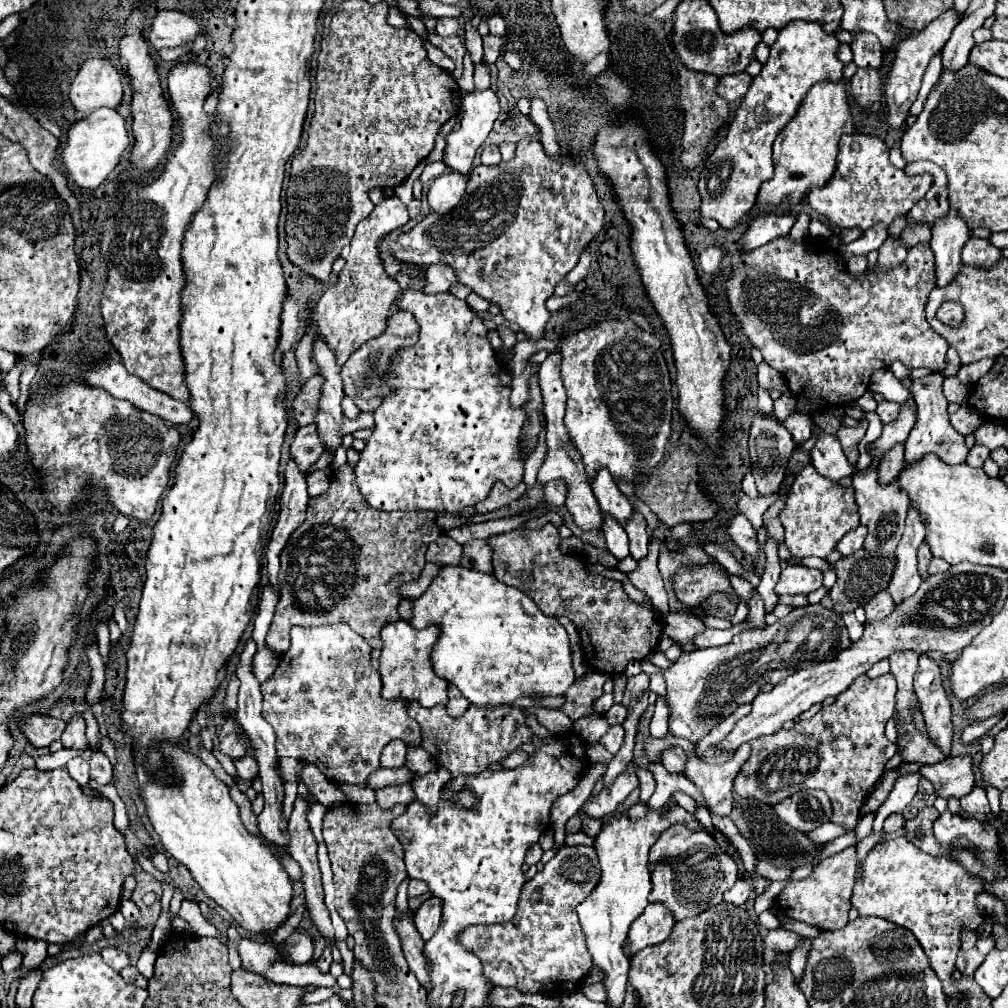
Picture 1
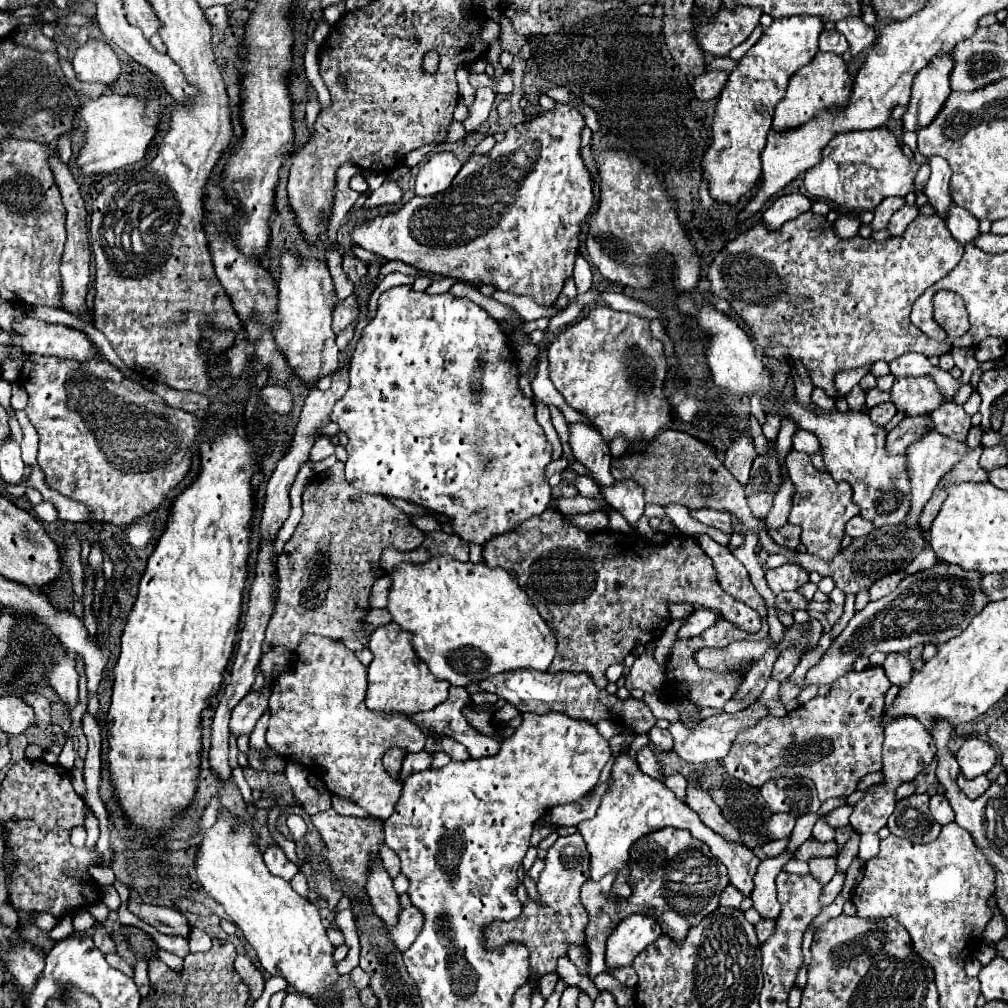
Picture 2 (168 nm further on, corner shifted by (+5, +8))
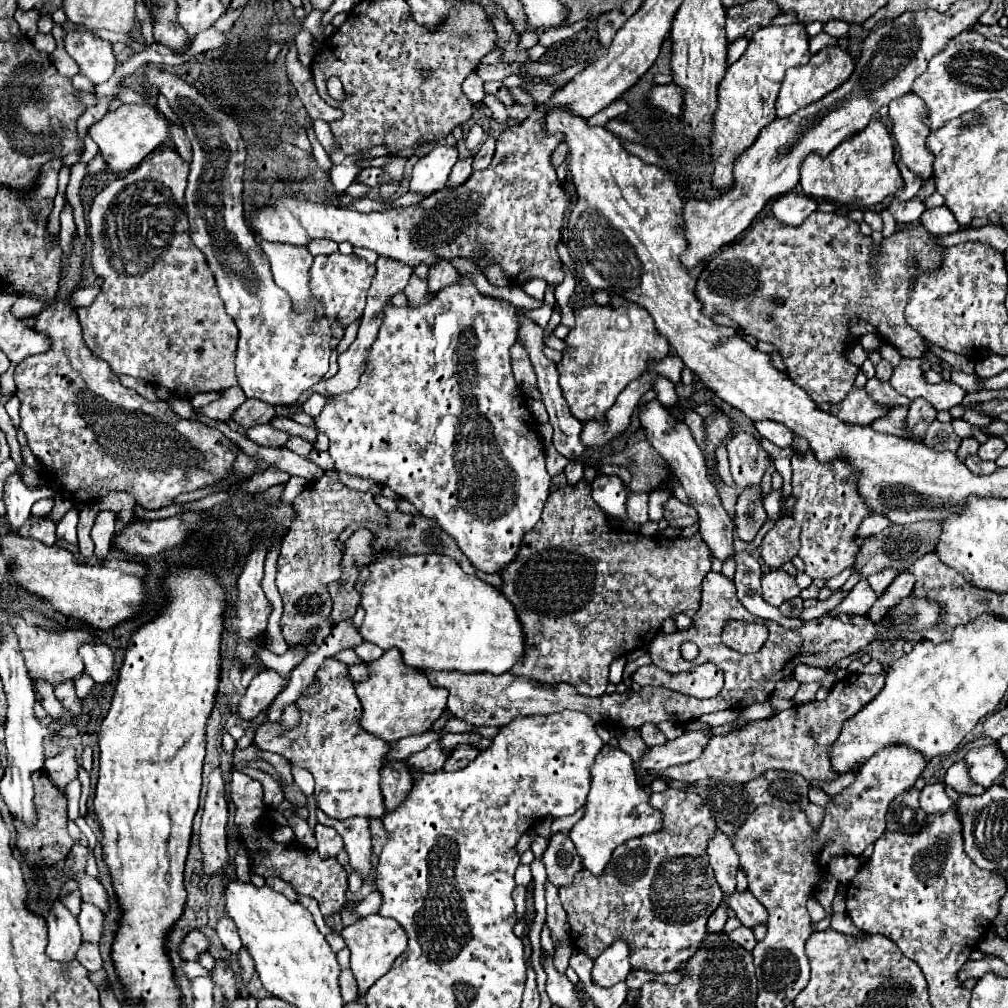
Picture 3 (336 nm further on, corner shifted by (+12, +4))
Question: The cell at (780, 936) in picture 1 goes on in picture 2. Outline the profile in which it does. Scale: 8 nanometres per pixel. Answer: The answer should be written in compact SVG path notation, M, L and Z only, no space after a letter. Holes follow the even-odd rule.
M760 920L758 924L754 924L754 928L756 928L756 936L758 936L758 942L762 944L772 932L774 932L774 920Z

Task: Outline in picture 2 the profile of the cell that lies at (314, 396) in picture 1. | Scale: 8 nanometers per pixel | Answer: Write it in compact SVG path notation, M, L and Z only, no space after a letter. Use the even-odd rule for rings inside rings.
M268 384L260 390L260 400L278 414L290 414L292 410L292 396L284 386L276 386L276 384Z

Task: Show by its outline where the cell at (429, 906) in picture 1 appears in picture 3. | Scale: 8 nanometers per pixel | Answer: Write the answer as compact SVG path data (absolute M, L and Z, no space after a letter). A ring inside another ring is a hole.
M371 914L367 918L361 918L355 924L343 928L341 936L345 938L345 942L349 944L347 948L351 950L351 970L355 974L359 994L365 994L369 990L369 986L375 984L375 980L379 980L407 948L407 934L403 932L401 924L397 920L383 918L379 914Z

